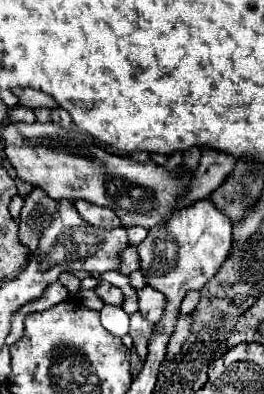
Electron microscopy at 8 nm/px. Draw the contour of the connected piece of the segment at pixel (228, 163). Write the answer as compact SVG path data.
M204 147L200 165L194 173L194 179L192 179L192 185L190 185L188 193L180 201L180 207L210 197L212 191L218 189L220 183L232 173L234 165L236 165L236 159L230 153Z

